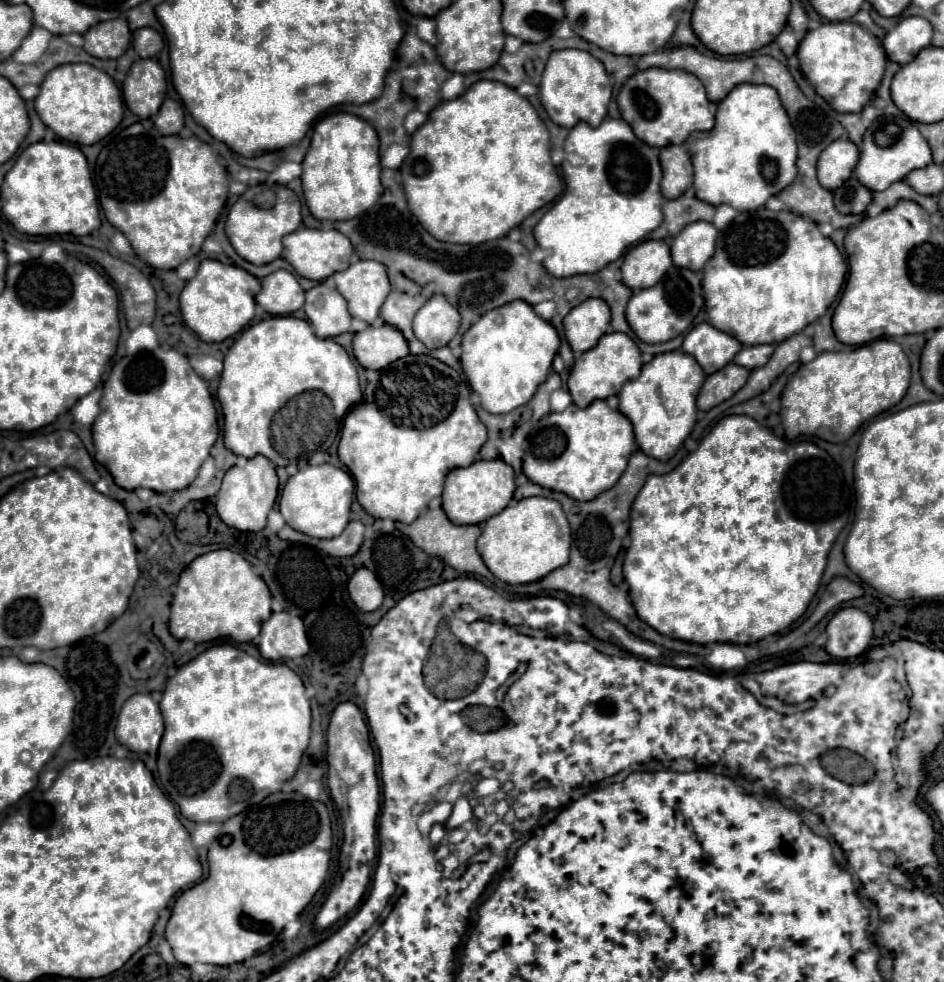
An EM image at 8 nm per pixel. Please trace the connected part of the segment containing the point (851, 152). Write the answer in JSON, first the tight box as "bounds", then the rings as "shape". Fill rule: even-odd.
{"bounds":[817,138,859,190],"shape":[[[839,138],[831,142],[817,160],[817,178],[827,190],[835,190],[845,180],[849,180],[859,158],[859,148],[847,140]]]}

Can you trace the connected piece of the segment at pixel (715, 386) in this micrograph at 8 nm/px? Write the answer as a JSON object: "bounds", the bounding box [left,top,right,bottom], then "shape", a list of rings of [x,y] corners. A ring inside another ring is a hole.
{"bounds":[697,364,749,410],"shape":[[[729,364],[723,370],[719,370],[717,374],[707,376],[701,394],[697,396],[697,408],[699,410],[711,410],[713,406],[725,402],[727,398],[731,398],[745,382],[747,382],[749,370],[745,370],[743,366],[737,364]]]}

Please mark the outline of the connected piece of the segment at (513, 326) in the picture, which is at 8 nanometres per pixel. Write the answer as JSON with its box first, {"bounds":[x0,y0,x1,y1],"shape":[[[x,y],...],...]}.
{"bounds":[461,300,559,414],"shape":[[[517,300],[483,314],[479,322],[463,334],[461,348],[463,372],[473,392],[481,396],[481,406],[491,414],[507,414],[527,404],[537,386],[545,382],[559,348],[559,336],[527,302]]]}

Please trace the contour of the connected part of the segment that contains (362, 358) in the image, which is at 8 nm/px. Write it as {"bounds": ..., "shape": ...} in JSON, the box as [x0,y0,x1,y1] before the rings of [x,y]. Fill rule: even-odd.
{"bounds":[353,324,409,370],"shape":[[[383,324],[379,328],[369,326],[357,332],[353,336],[353,354],[363,368],[381,370],[389,362],[407,356],[409,348],[407,340],[397,328]]]}

